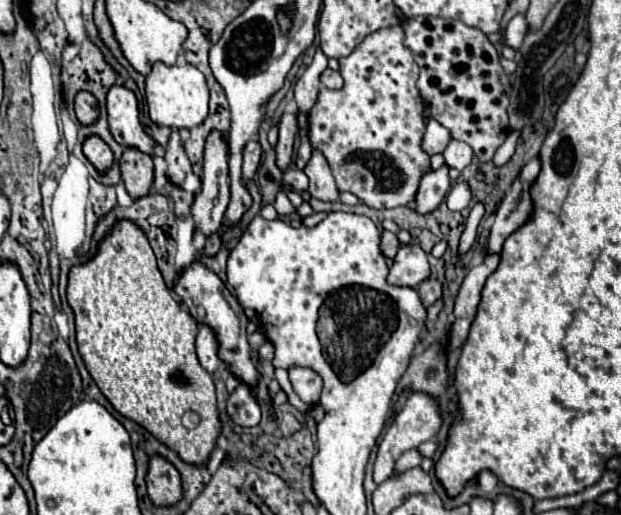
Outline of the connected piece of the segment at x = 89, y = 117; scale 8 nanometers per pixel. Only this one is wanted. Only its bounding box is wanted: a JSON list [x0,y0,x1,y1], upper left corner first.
[75,92,99,124]

